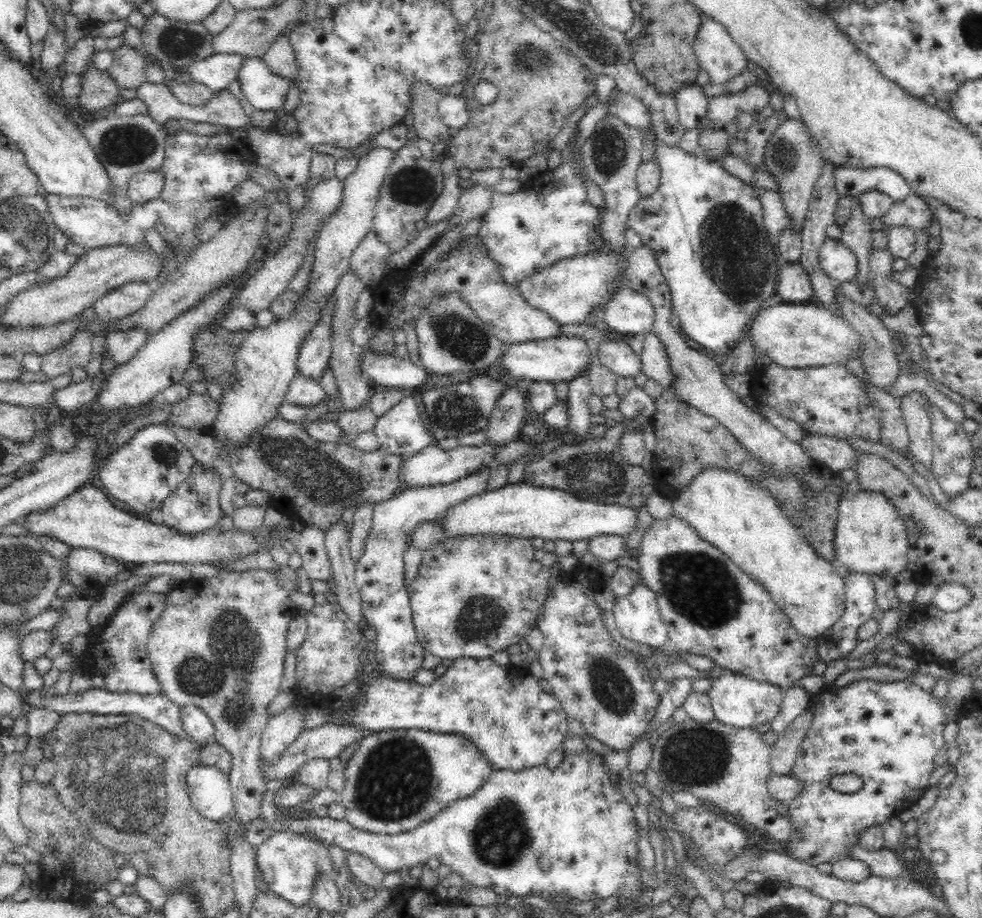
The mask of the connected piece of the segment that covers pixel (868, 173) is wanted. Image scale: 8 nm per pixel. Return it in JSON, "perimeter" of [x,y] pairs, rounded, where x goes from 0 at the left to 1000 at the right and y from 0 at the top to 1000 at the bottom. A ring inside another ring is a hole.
{"perimeter":[[[851,180],[847,185],[853,212],[874,215],[880,209],[892,207],[902,211],[910,221],[919,220],[928,206],[919,191],[902,182],[871,183],[866,180]]]}

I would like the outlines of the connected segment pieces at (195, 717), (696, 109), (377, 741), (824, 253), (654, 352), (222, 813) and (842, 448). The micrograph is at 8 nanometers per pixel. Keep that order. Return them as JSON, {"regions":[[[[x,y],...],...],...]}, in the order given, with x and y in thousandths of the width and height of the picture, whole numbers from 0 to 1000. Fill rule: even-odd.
{"regions":[[[[189,769],[189,771],[183,773],[183,777],[191,807],[205,815],[210,815],[210,813],[218,808],[218,791],[214,781],[202,771],[202,769]]],[[[710,88],[695,92],[685,105],[691,133],[699,141],[709,139],[714,135],[719,127],[721,105]]],[[[426,793],[381,796],[366,810],[365,817],[350,832],[352,852],[345,865],[345,876],[351,879],[354,897],[369,906],[404,910],[420,905],[452,885],[464,871],[483,867],[503,839],[490,817],[468,798],[449,800]]],[[[841,259],[834,275],[835,291],[852,308],[871,308],[873,280],[854,260]]],[[[665,362],[656,364],[654,391],[655,406],[674,419],[676,424],[685,425],[687,415],[683,394],[678,378],[673,374],[672,367]]],[[[198,833],[190,841],[190,855],[197,880],[216,895],[224,895],[239,886],[233,843],[219,834]]],[[[821,473],[816,487],[829,502],[849,513],[865,513],[876,503],[876,490],[868,487],[865,481],[847,476]]]]}

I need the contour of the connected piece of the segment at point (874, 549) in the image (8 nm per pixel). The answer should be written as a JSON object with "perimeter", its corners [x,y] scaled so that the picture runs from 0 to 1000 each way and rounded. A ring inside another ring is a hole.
{"perimeter":[[[876,533],[868,537],[864,536],[854,545],[853,566],[849,573],[849,609],[848,614],[854,622],[871,623],[886,626],[896,626],[906,636],[910,636],[912,627],[925,620],[925,583],[921,568],[913,553],[906,547],[902,539],[896,536]]]}

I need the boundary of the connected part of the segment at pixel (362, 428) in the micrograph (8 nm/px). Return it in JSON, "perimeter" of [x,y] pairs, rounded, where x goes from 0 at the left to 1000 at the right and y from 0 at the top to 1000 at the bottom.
{"perimeter":[[[376,441],[362,448],[347,448],[342,462],[346,465],[346,469],[348,469],[346,483],[359,486],[359,481],[369,472],[380,468],[383,459],[383,452],[379,450]]]}

